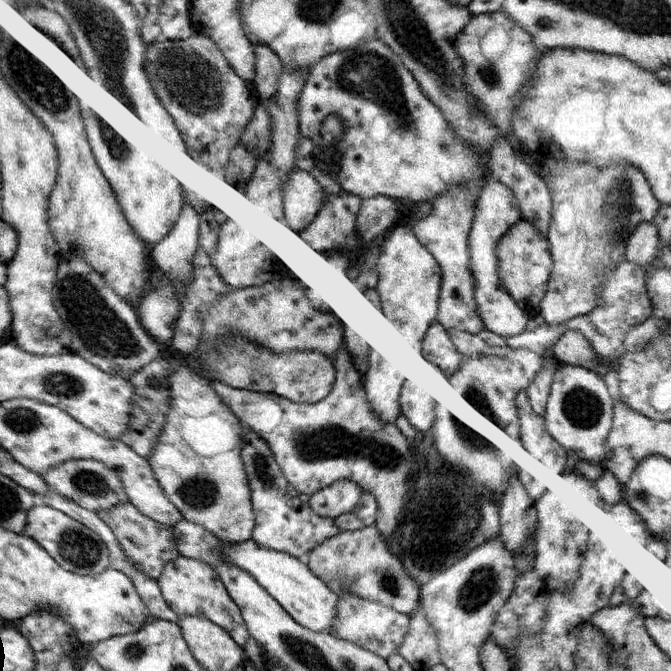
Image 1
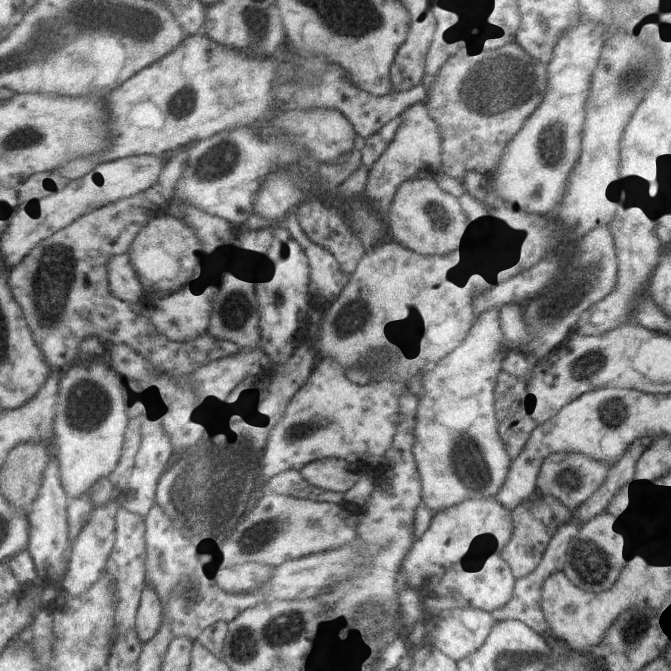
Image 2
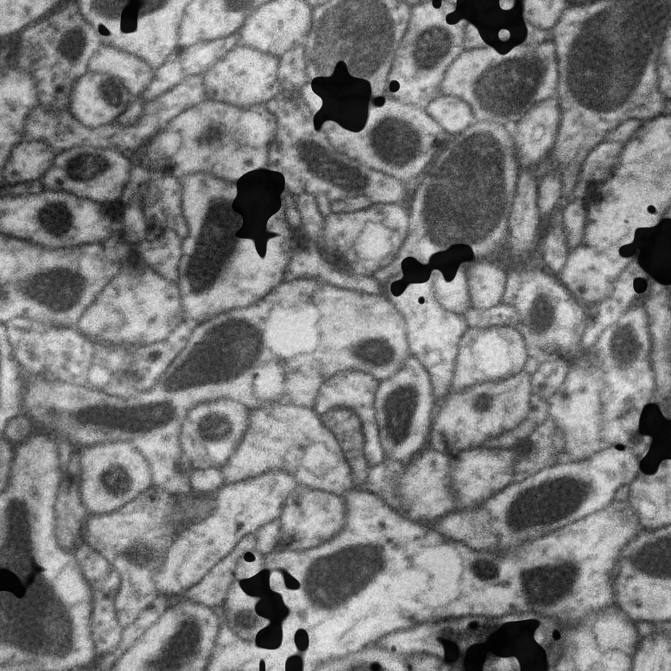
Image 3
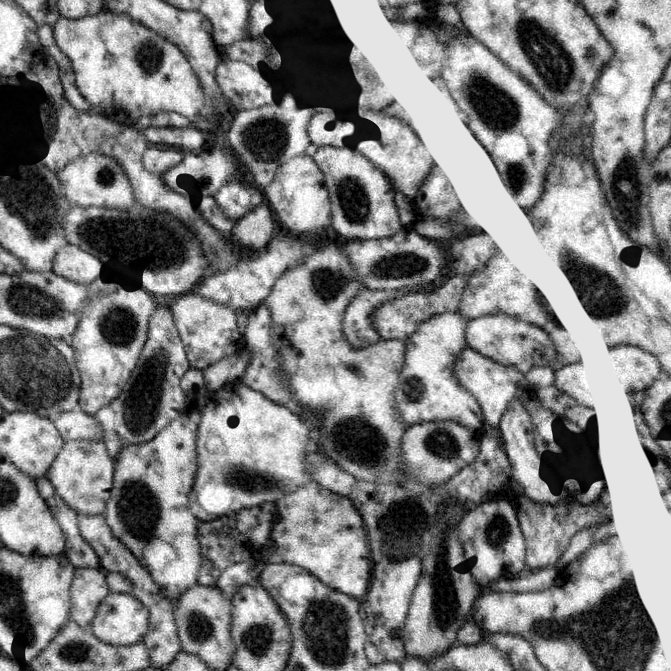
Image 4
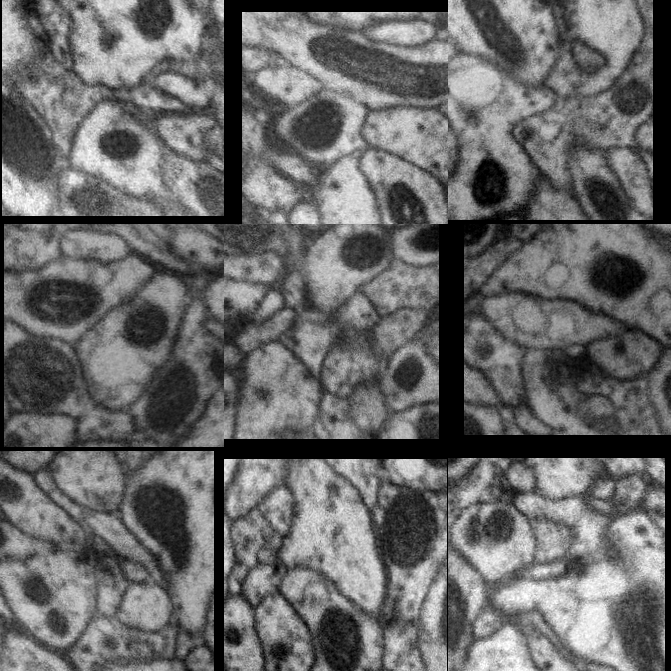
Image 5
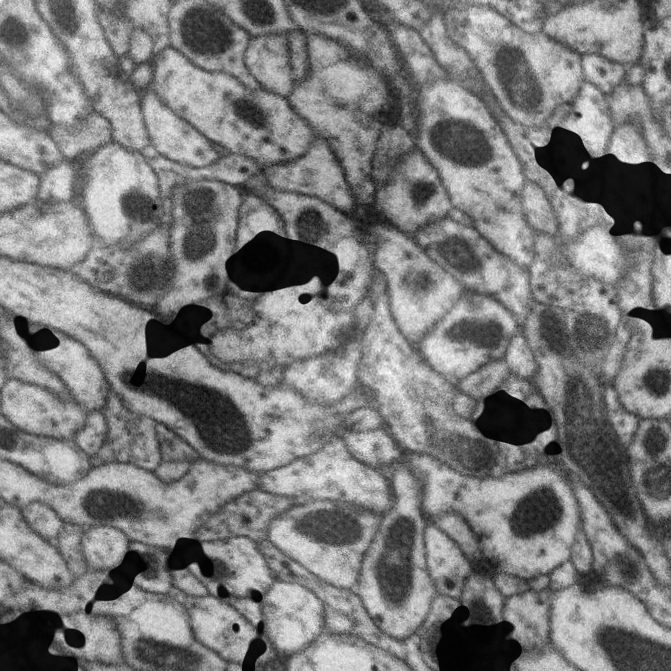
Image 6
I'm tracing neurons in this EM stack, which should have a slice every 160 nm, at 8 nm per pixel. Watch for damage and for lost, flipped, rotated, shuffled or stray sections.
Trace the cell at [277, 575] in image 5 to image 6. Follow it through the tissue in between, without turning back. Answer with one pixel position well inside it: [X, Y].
[92, 436]

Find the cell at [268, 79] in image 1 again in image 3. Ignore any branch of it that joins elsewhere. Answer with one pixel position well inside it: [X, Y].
[383, 572]

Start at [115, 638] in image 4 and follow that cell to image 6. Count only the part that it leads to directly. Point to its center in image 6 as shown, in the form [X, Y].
[103, 547]

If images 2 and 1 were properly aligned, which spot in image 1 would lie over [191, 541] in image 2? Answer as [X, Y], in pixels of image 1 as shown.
[443, 574]

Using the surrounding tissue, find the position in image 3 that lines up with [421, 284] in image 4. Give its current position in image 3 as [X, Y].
[378, 450]

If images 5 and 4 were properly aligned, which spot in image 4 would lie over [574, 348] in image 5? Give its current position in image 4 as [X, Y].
[548, 374]

